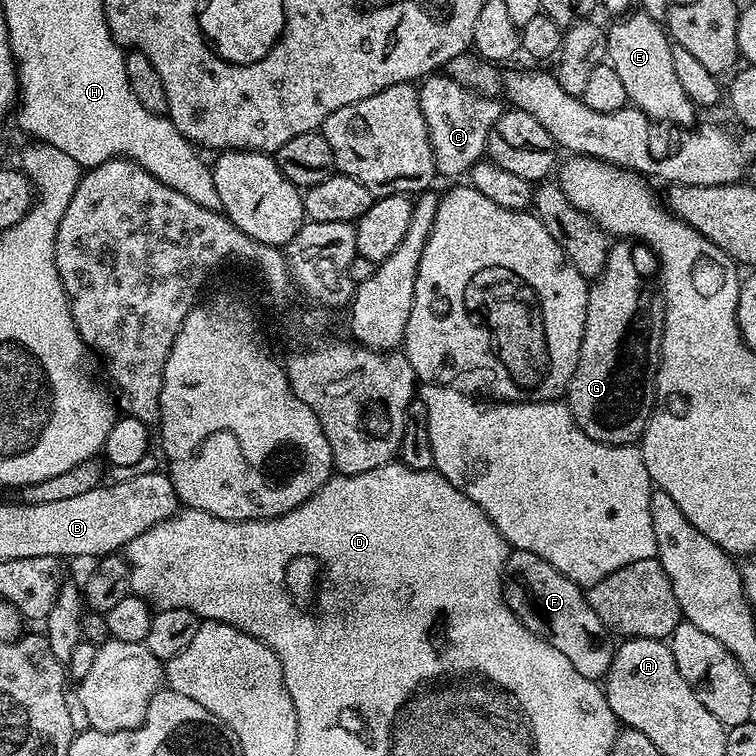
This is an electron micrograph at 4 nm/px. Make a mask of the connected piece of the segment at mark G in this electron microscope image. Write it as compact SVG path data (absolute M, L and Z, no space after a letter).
M620 238L608 249L606 266L600 276L591 281L588 290L588 305L586 306L586 326L582 346L578 354L578 366L568 383L566 403L574 414L574 422L590 438L594 438L603 444L631 444L635 445L643 437L644 428L648 425L648 419L652 413L652 406L656 403L656 371L660 368L660 347L664 341L664 313L666 301L657 284L658 261L651 248L643 242L637 242L632 238Z

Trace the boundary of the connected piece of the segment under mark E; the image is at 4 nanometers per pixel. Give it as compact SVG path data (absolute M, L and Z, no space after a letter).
M632 10L621 15L617 24L607 25L607 63L618 70L618 78L626 86L631 107L642 110L653 122L692 126L697 123L698 108L678 82L671 57L670 39L665 25L643 10Z

